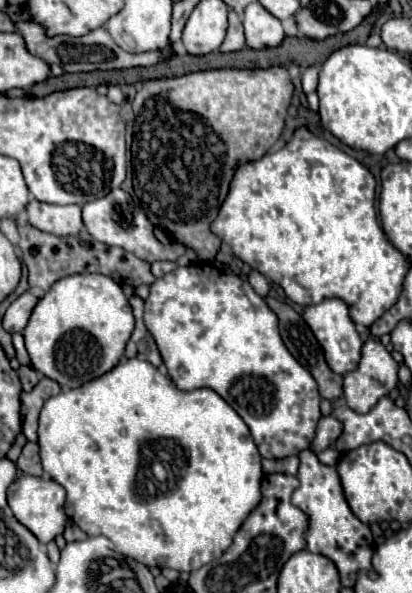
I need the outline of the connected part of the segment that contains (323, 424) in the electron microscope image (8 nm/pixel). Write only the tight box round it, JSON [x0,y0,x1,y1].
[310,416,342,454]

